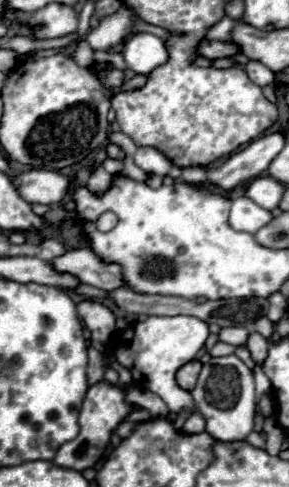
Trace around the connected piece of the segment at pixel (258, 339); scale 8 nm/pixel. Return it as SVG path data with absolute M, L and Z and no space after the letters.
M251 331L249 339L247 339L247 349L251 351L251 357L257 363L263 363L265 355L267 355L267 339L261 337L257 331Z

